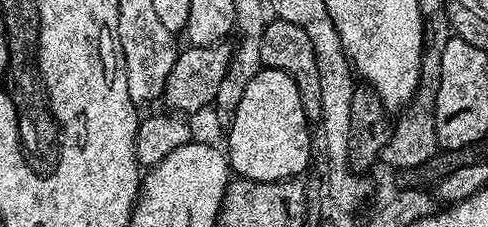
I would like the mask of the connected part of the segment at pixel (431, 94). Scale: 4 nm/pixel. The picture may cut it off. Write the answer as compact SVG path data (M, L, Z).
M441 20L437 30L430 29L425 36L425 48L421 52L421 84L417 87L416 94L413 95L412 102L405 107L401 118L395 122L395 129L390 133L389 143L383 148L380 156L382 163L393 166L394 171L415 168L431 156L438 153L437 133L435 132L435 120L433 119L433 109L435 100L439 92L439 76L441 75L441 65L443 64L443 48L447 48L447 40L451 37L451 27L448 21Z

